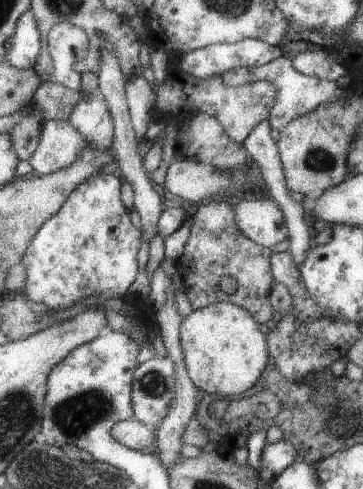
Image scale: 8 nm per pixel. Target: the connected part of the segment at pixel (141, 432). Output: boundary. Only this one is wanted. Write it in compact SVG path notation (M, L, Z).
M134 416L115 424L112 433L121 444L136 451L149 450L153 440L157 440L151 426L146 425Z

